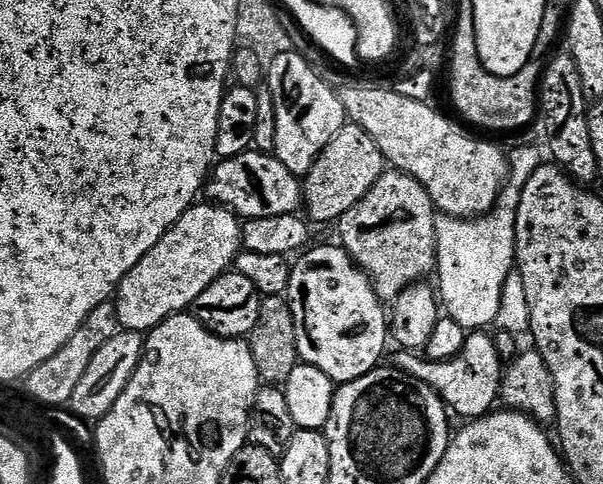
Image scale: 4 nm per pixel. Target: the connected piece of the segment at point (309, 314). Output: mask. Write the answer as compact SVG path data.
M339 245L333 247L316 247L313 251L305 250L299 256L300 260L292 263L292 272L290 273L290 285L286 292L286 298L290 309L294 313L294 329L298 333L298 353L303 362L309 363L312 367L322 369L322 373L326 373L326 377L330 377L333 383L339 385L341 383L349 383L350 381L358 381L358 377L366 377L366 373L377 370L381 366L380 358L384 355L388 343L390 347L390 319L386 314L385 304L376 296L376 291L372 288L372 282L367 275L361 271L360 266L348 256L347 251Z

